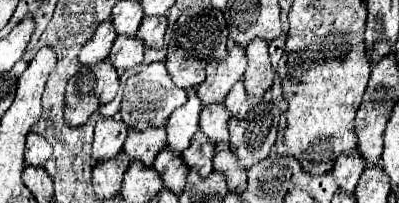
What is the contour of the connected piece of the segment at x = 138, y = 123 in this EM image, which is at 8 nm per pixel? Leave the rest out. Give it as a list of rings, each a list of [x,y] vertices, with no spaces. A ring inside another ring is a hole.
[[[152,62],[148,64],[142,72],[134,74],[128,78],[126,88],[124,88],[124,98],[122,98],[122,108],[120,108],[120,118],[126,122],[130,128],[146,130],[150,124],[162,126],[166,124],[168,116],[186,104],[186,90],[174,86],[164,62]]]

